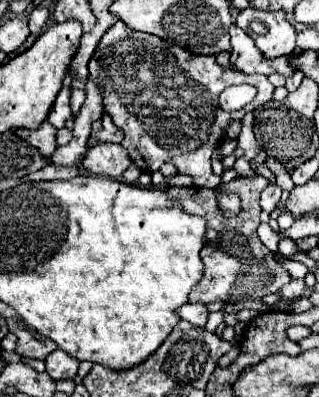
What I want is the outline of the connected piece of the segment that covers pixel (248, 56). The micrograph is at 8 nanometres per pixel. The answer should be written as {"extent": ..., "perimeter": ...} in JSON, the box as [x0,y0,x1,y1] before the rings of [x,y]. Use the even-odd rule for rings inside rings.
{"extent":[229,24,295,78],"perimeter":[[[235,24],[229,30],[231,34],[231,62],[235,64],[237,70],[245,72],[245,74],[263,74],[269,76],[273,72],[289,78],[295,74],[295,66],[291,66],[291,56],[283,56],[277,60],[269,60],[261,54],[261,50],[255,46],[255,42]]]}

